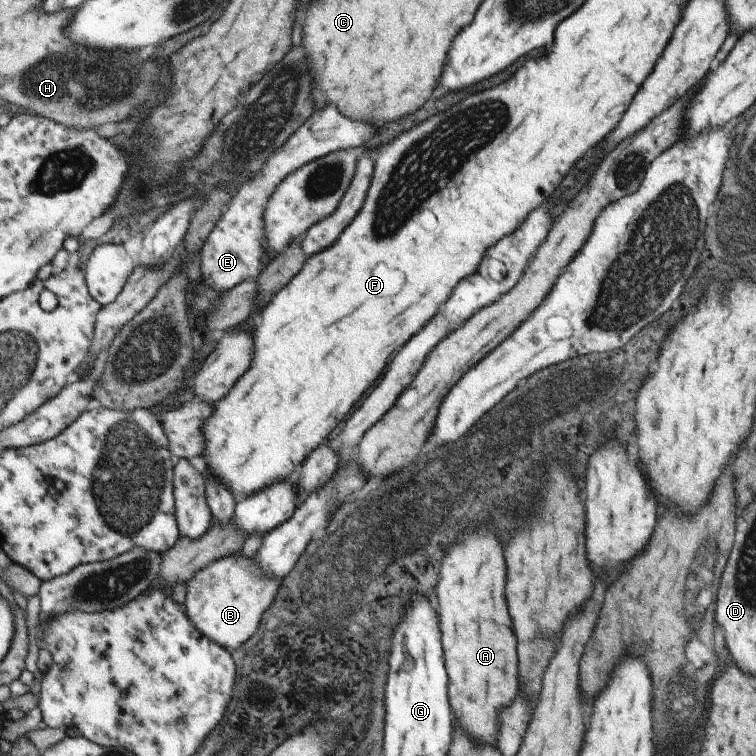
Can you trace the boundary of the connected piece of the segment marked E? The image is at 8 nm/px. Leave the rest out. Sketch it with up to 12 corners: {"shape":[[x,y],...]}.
{"shape":[[333,104],[309,118],[227,203],[200,248],[216,291],[270,263],[263,213],[277,185],[309,161],[360,149],[379,124]]}

